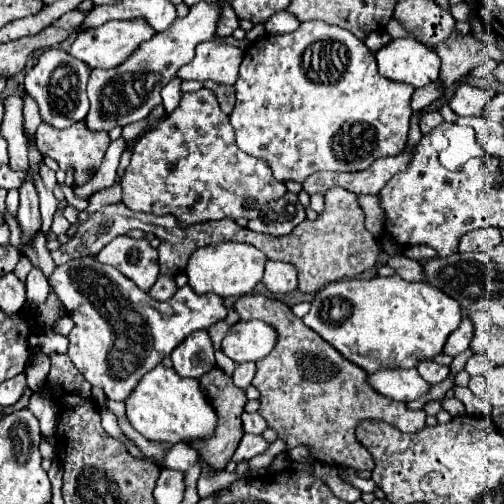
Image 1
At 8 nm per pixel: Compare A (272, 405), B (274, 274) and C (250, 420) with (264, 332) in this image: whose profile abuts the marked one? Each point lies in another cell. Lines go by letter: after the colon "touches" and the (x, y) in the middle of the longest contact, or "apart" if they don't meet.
A: touches (271, 327)
B: apart
C: apart

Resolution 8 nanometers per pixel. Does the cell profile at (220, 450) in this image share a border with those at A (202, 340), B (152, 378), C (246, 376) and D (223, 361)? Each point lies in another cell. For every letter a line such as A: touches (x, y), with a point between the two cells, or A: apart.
A: touches (207, 371)
B: touches (215, 411)
C: touches (237, 385)
D: touches (223, 370)

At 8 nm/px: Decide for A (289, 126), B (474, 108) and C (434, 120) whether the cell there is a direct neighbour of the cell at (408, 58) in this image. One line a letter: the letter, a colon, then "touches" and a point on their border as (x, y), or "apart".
A: touches (387, 77)
B: apart
C: apart

